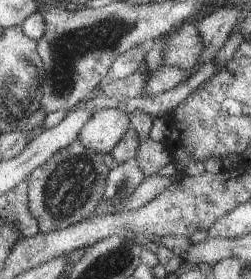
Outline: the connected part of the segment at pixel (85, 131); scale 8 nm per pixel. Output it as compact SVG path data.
M100 109L83 125L77 139L87 150L107 154L129 128L129 115L121 109Z

